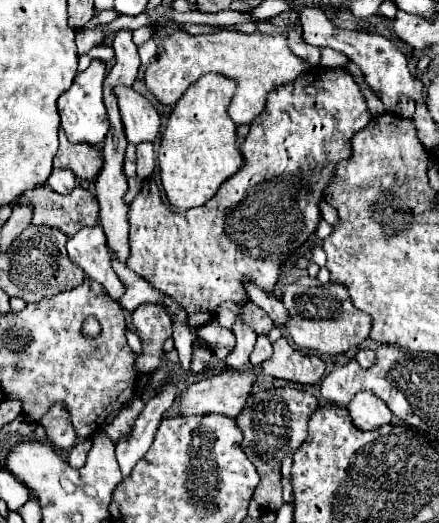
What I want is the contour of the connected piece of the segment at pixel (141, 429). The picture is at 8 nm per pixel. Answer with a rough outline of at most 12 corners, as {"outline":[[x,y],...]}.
{"outline":[[166,382],[146,402],[132,436],[118,442],[116,458],[124,478],[152,446],[162,414],[178,396]]}

